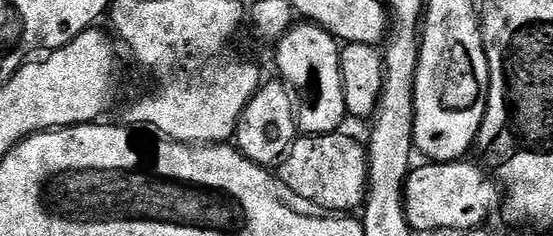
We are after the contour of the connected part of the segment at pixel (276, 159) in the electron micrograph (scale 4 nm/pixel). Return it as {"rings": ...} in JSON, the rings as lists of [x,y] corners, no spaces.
{"rings":[[[261,83],[254,98],[240,115],[234,137],[235,147],[240,149],[242,155],[261,166],[279,165],[298,139],[298,108],[294,103],[293,93],[287,84],[275,83]]]}

